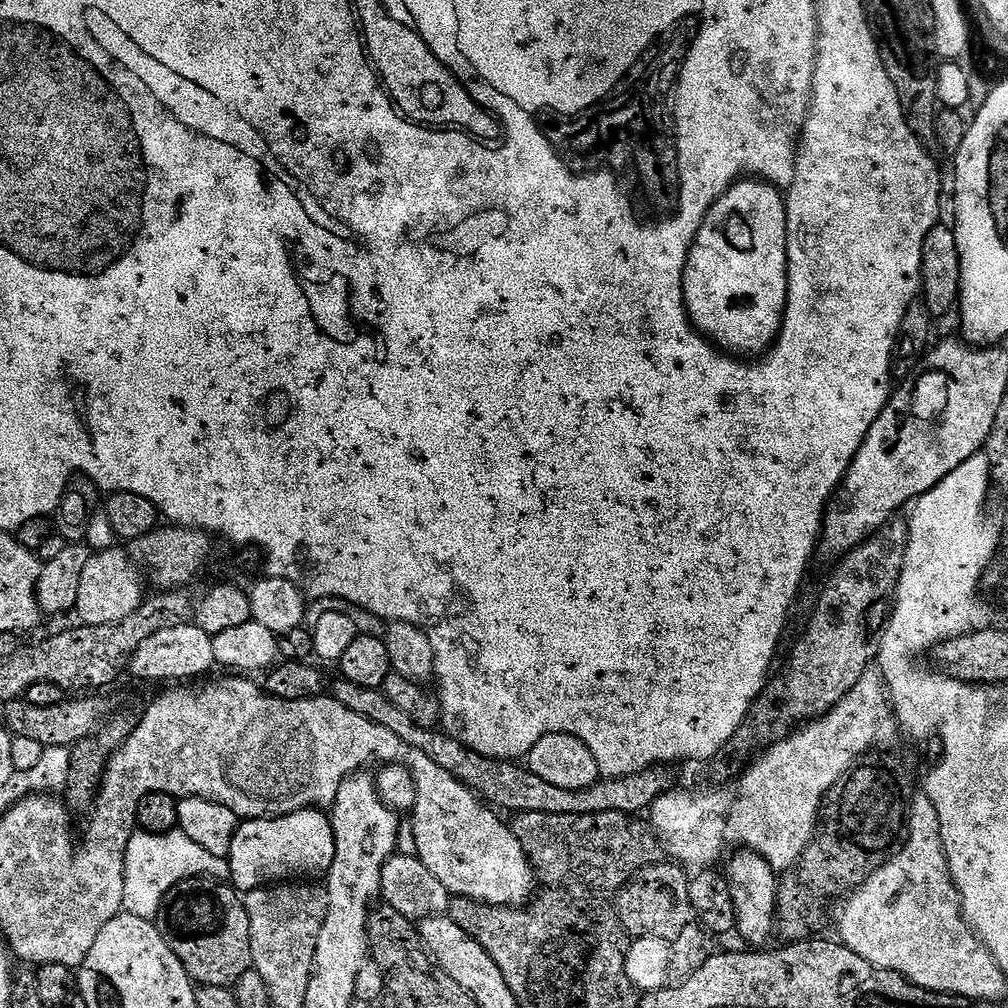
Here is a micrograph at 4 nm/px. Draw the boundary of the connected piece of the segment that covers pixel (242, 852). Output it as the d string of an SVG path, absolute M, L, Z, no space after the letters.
M305 810L289 816L278 816L271 820L244 820L237 827L236 837L230 846L228 871L231 887L241 894L265 887L269 882L288 882L293 878L323 877L326 872L326 853L329 851L330 820L323 811Z

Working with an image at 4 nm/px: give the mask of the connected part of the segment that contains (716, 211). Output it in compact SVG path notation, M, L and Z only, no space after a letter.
M741 178L716 199L692 244L684 267L684 304L688 307L688 316L697 332L721 349L736 354L763 353L776 343L784 327L787 303L788 205L785 193L763 178Z

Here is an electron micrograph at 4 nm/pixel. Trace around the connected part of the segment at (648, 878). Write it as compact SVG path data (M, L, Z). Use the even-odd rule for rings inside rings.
M661 862L636 868L633 876L614 899L614 911L619 927L627 935L629 932L629 937L632 938L649 936L669 942L676 940L678 934L682 934L682 930L694 920L688 893L689 877L684 876L684 872L685 869L675 862Z

